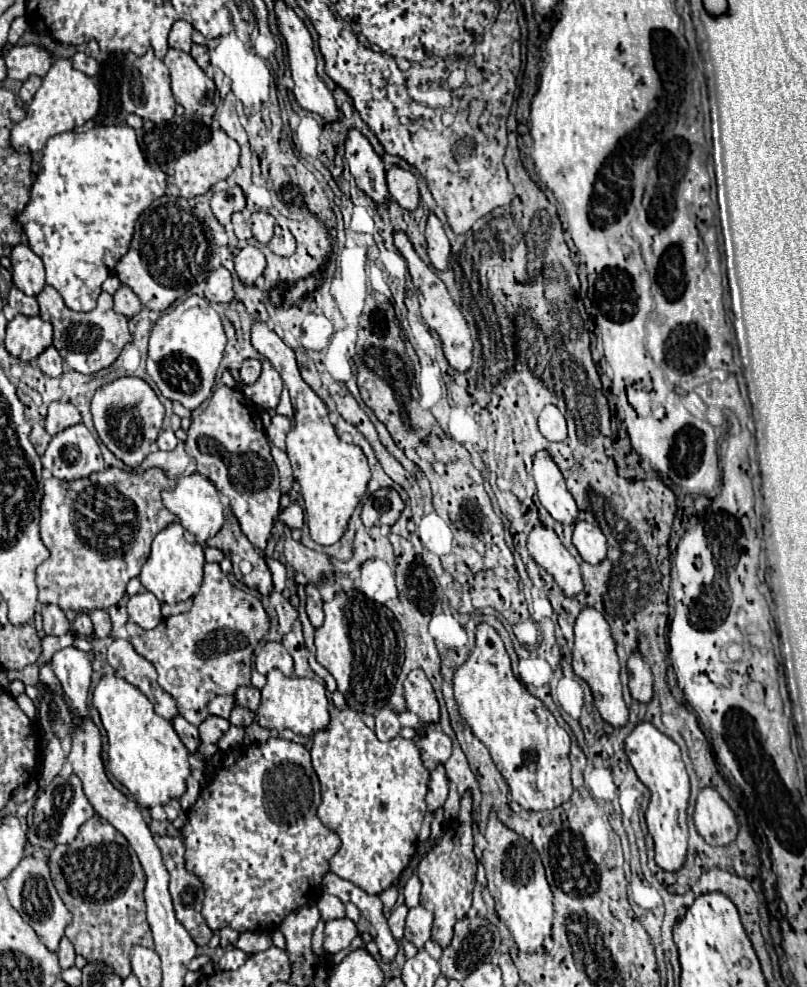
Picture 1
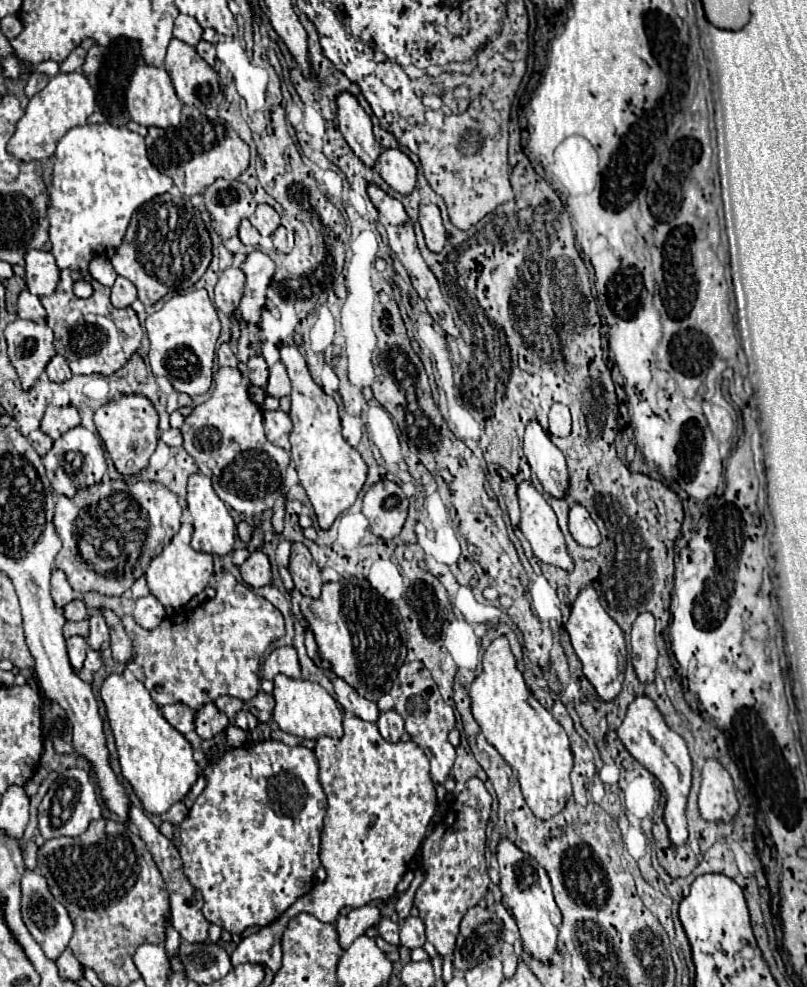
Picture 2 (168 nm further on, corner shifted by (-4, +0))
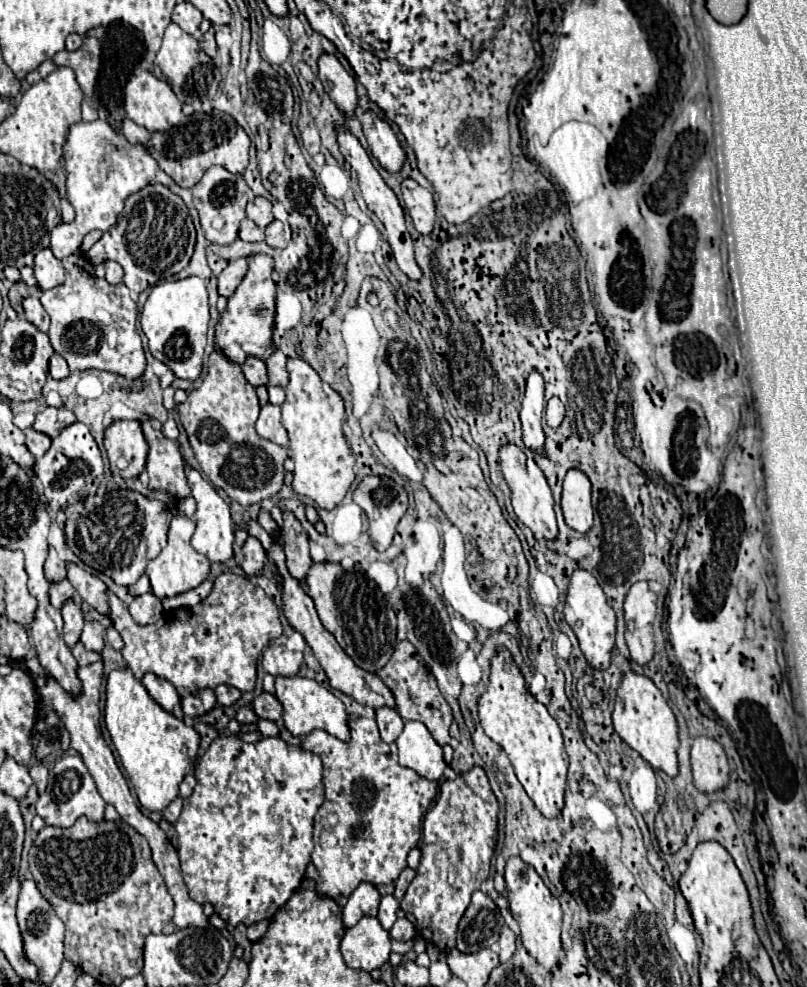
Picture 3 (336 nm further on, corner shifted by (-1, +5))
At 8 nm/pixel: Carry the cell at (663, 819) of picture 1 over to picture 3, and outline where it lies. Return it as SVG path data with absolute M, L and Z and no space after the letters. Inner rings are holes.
M626 671L622 675L620 687L616 689L616 697L614 697L612 721L614 721L614 729L620 735L620 739L628 743L634 751L638 751L654 769L660 769L670 777L678 773L676 717L652 679L648 679L642 673L634 673L634 671Z

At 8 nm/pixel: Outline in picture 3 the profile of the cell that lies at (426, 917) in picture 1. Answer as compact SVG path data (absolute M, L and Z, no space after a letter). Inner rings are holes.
M398 919L392 929L390 929L390 937L396 939L396 941L408 941L416 935L414 931L414 925L408 921L408 919Z

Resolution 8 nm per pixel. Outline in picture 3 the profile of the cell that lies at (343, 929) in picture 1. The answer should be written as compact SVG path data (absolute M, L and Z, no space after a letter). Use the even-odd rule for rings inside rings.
M360 883L352 891L352 895L348 897L348 901L342 909L342 919L344 919L346 929L356 925L360 921L360 917L364 917L364 915L376 915L378 905L380 905L380 893L378 893L376 885Z

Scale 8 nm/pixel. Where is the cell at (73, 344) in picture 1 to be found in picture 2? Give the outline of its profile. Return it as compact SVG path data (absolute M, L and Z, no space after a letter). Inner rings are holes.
M63 270L61 280L51 296L43 296L43 308L47 310L47 326L55 332L55 350L57 354L63 354L67 358L67 364L73 374L113 374L117 372L131 354L135 354L141 346L143 330L137 320L137 314L133 308L117 310L111 306L109 294L111 290L101 286L91 278L91 284L95 286L95 292L91 298L81 300L75 298L71 286L75 278L91 278L89 274L75 274L73 270Z

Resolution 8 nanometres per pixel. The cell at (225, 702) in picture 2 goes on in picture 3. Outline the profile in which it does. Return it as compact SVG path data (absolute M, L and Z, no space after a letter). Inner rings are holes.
M218 685L218 687L214 689L214 693L216 693L218 703L224 705L224 707L234 705L234 703L240 699L240 695L242 695L236 687L230 687L230 685Z

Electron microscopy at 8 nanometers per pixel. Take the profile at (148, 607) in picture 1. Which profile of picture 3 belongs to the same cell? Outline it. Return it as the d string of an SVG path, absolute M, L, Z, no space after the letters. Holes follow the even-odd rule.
M144 593L144 595L134 597L134 601L128 605L128 609L130 609L132 619L138 625L156 623L162 617L162 603L152 593Z

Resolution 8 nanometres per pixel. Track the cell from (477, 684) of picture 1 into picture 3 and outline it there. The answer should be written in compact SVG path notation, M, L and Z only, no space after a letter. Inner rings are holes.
M500 649L492 659L492 673L488 691L478 701L478 715L486 735L496 741L512 761L518 781L528 797L548 819L558 817L564 807L568 755L556 719L546 711L542 703L526 689L524 677L516 667L508 649Z

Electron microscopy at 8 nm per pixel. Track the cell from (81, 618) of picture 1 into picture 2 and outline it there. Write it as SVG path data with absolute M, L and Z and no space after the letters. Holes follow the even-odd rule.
M75 598L71 604L65 606L63 616L65 616L67 620L71 620L71 622L81 622L81 620L85 620L89 614L87 614L85 604L83 604L79 598Z

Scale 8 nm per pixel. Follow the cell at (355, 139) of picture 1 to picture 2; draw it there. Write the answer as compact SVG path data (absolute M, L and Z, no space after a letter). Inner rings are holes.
M349 94L337 98L337 120L343 138L355 156L369 168L375 168L381 154L381 144L375 140L371 130L371 118L359 106L359 102Z

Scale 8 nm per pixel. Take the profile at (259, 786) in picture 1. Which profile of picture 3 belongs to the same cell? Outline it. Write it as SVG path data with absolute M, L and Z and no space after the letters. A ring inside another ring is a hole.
M218 737L196 765L196 787L192 797L184 799L184 809L176 821L178 855L184 883L194 901L210 901L224 921L232 925L254 925L270 919L272 913L300 885L310 863L314 815L324 801L322 763L314 753L292 747L280 737L266 737L256 743L244 743L240 737Z

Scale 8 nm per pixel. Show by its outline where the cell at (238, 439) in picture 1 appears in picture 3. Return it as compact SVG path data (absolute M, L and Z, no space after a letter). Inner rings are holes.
M212 351L202 385L188 393L188 399L178 405L178 413L200 471L208 475L214 487L224 489L242 507L260 503L280 491L288 455L284 447L256 433L254 423L260 413L260 403L256 389L244 379L240 365L228 361L220 351Z

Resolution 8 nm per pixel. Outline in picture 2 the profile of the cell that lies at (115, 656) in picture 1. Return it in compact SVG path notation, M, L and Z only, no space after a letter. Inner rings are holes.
M105 610L103 612L105 616L105 622L111 630L111 650L113 650L113 658L121 664L129 664L133 662L135 658L135 652L133 652L133 644L131 644L131 638L127 636L121 620L111 612L111 610Z

